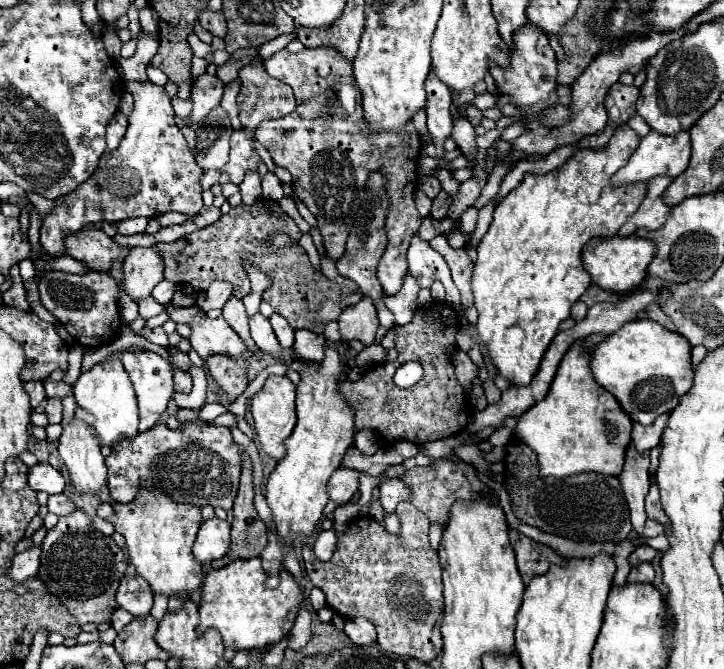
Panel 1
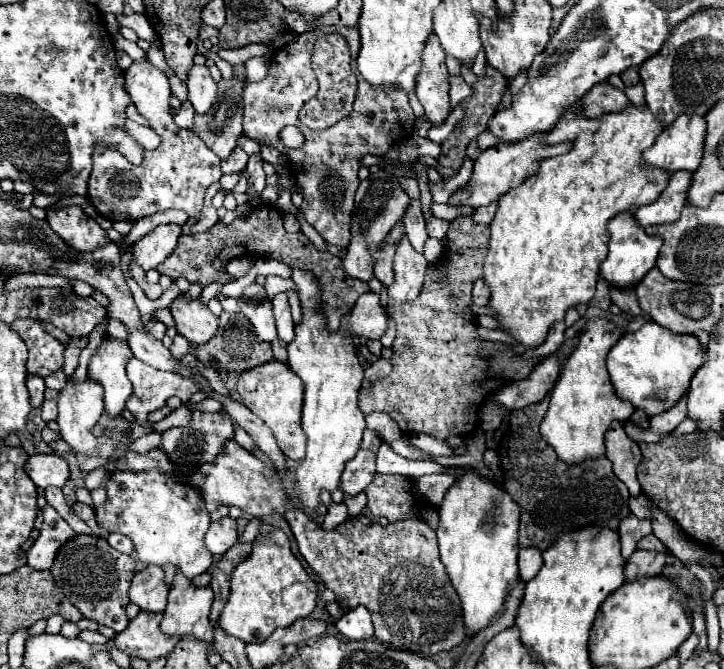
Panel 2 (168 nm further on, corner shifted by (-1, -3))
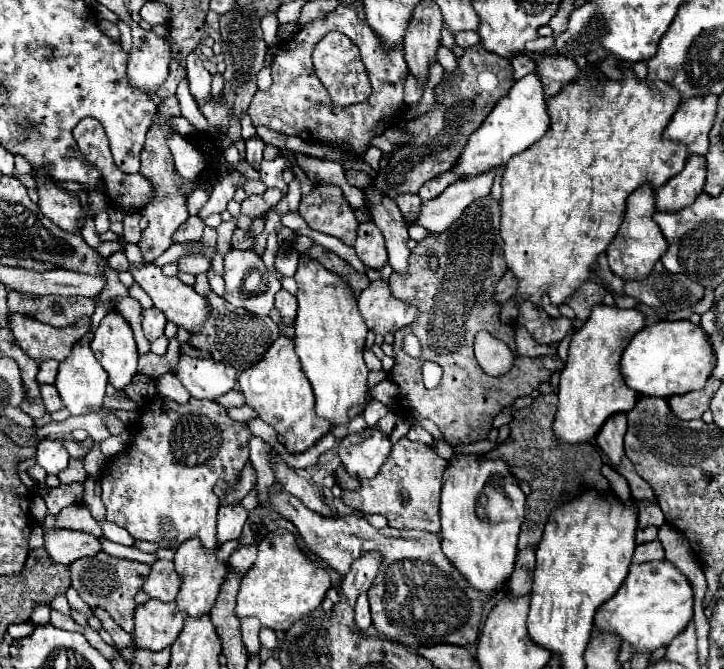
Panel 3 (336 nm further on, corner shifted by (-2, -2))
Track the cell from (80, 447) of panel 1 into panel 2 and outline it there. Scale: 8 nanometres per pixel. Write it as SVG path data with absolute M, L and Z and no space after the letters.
M87 378L81 384L71 384L69 380L67 386L59 392L59 416L57 416L59 434L73 448L75 454L93 454L97 450L99 442L93 436L93 426L99 422L101 414L103 414L103 392L97 382L91 382Z

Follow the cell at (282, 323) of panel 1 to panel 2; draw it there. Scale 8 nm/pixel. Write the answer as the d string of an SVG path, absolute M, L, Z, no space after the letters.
M277 294L273 300L273 314L275 314L275 324L277 324L277 332L279 332L279 338L289 344L293 340L293 320L291 320L291 312L289 312L289 302L287 302L287 296L285 294Z

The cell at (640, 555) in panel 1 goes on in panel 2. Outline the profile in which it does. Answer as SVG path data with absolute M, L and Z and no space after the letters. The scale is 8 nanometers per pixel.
M653 534L645 536L645 538L637 544L637 548L639 548L639 550L651 550L651 552L667 552L665 544L663 544L659 538L655 538Z

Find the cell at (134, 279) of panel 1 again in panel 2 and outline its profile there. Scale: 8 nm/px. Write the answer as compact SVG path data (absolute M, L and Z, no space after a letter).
M161 224L147 236L143 236L133 246L135 262L147 272L155 270L175 248L177 238L181 236L181 226L177 224Z

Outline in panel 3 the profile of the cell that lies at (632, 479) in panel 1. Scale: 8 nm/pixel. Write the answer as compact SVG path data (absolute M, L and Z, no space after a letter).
M616 413L606 419L602 429L596 433L596 443L610 457L614 465L620 463L624 455L624 433L626 433L626 415Z

